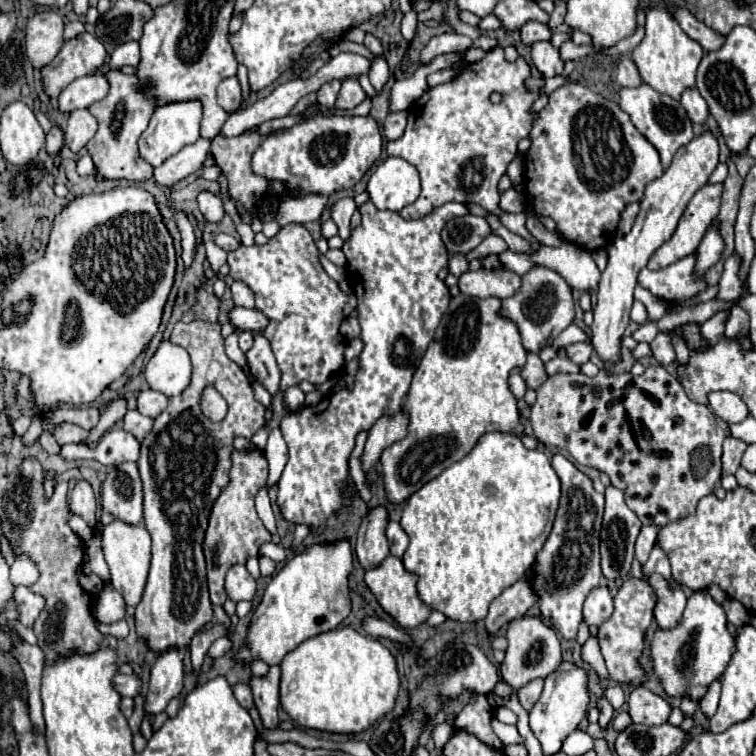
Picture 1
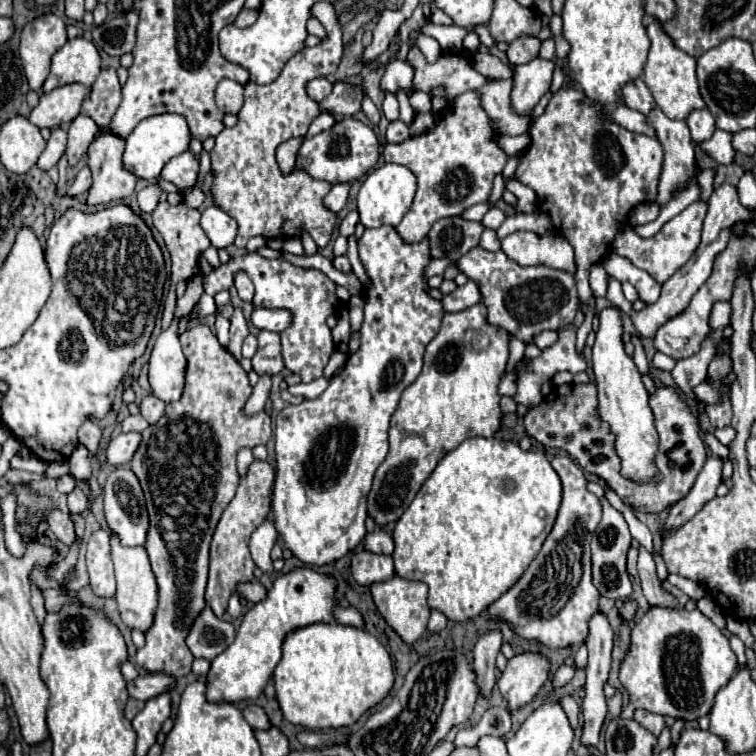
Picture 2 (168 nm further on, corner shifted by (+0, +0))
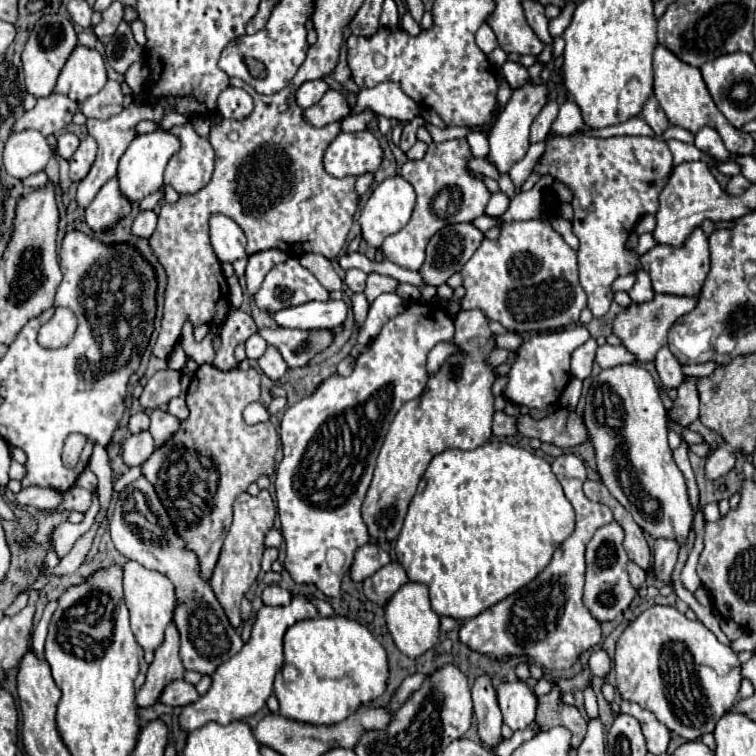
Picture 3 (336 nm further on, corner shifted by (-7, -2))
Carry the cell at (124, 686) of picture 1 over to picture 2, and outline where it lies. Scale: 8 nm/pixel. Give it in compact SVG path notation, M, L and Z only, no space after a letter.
M164 673L154 675L140 675L134 681L128 681L128 695L140 701L148 701L164 691L170 691L174 687L174 677Z

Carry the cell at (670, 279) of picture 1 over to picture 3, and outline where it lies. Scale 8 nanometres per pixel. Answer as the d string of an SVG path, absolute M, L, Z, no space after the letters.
M637 271L637 283L631 287L629 291L629 297L633 303L645 303L649 299L653 299L653 287L651 287L651 279L645 271Z

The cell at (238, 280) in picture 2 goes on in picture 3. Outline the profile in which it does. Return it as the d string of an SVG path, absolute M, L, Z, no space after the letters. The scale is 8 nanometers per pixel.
M267 249L267 251L259 251L259 253L251 255L247 259L247 269L245 269L245 279L247 279L249 293L255 295L259 285L263 283L265 275L271 271L271 267L275 263L283 263L285 259L287 259L287 255L283 251L277 251L277 249Z

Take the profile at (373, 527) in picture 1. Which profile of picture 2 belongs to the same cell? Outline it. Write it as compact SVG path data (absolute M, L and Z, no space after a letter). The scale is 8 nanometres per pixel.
M362 549L352 555L352 575L360 585L386 581L394 577L394 561L390 555L376 555Z

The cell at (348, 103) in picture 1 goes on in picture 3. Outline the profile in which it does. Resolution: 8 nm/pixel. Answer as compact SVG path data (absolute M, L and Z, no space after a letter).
M329 89L319 103L303 111L303 119L313 127L325 127L333 121L341 121L349 115L349 105L339 91Z

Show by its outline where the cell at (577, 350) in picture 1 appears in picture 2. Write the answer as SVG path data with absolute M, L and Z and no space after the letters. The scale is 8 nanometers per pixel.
M560 329L560 339L542 351L540 357L536 359L530 359L526 367L522 367L518 371L518 391L514 395L516 403L524 405L524 407L534 407L542 401L542 395L540 395L540 387L544 381L550 381L554 377L554 373L558 371L570 371L570 373L580 373L586 369L586 359L584 355L576 349L576 331L574 329Z

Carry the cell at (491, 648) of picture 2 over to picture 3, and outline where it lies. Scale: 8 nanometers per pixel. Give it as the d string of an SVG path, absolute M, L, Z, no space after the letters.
M483 675L477 677L473 689L473 713L477 717L477 733L479 739L485 747L495 749L503 739L501 739L501 711L497 707L497 695L491 685L491 677Z

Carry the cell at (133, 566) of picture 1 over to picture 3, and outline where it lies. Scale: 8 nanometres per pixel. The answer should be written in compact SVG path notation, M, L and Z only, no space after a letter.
M127 561L123 571L125 571L125 579L123 579L125 603L131 613L131 631L137 639L137 643L145 651L155 651L163 643L165 629L173 617L173 607L175 607L173 583L169 583L169 579L165 579L165 575L161 575L157 571L149 571L133 561Z

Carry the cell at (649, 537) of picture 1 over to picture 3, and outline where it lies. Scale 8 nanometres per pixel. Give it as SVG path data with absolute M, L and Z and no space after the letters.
M629 563L629 565L627 565L627 571L629 571L629 579L631 579L631 585L633 585L635 589L639 589L639 587L645 583L645 579L647 579L645 571L643 571L641 567L637 567L635 563Z

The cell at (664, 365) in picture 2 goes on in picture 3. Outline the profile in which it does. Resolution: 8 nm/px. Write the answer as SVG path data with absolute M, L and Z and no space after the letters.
M703 363L703 365L685 365L683 371L685 375L689 377L705 377L705 375L711 375L715 371L715 363Z

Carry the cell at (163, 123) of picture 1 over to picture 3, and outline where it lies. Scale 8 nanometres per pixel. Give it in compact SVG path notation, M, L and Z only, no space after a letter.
M157 129L153 133L135 137L127 147L127 151L121 155L117 167L117 181L119 181L121 195L131 203L139 203L143 197L155 193L163 185L165 165L171 159L171 155L177 153L177 147L179 147L179 139L169 135L165 129Z

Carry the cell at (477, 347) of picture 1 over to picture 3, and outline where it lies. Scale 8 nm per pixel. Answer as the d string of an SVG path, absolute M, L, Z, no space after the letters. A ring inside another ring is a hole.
M479 309L459 311L453 343L461 343L465 355L453 355L453 359L447 359L445 367L441 367L437 375L429 377L425 393L407 401L397 411L379 451L375 475L361 507L361 517L375 543L391 543L397 539L409 499L415 495L425 467L437 453L445 449L475 449L491 437L491 419L495 413L491 385L495 373L485 363L485 355L495 347L495 343L487 327L487 317ZM481 339L489 341L487 347L479 345Z

